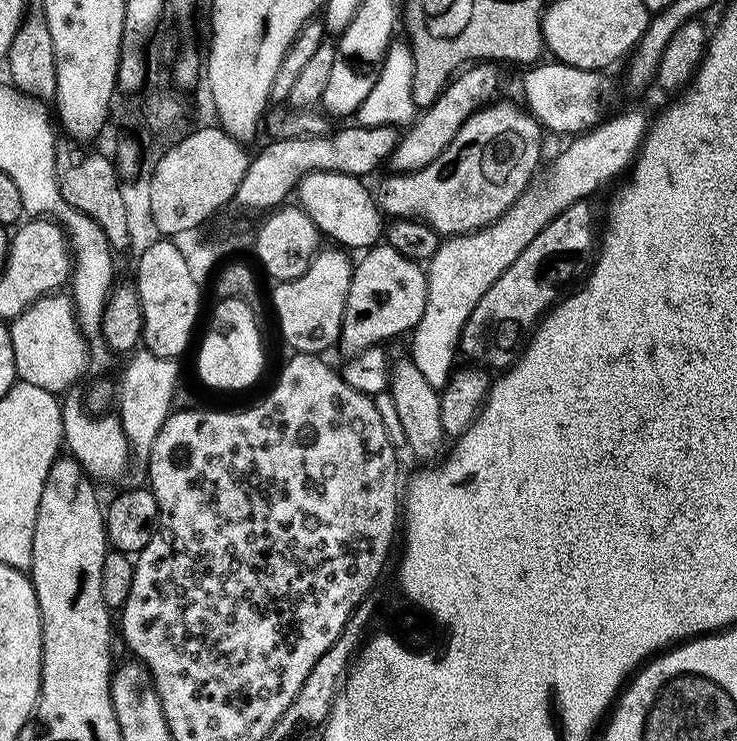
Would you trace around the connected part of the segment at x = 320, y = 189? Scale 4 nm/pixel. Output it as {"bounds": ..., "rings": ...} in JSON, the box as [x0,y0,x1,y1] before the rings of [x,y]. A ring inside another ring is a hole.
{"bounds":[295,172,386,250],"rings":[[[311,172],[301,178],[300,183],[296,185],[295,195],[300,196],[300,200],[298,199],[299,207],[303,208],[304,213],[316,223],[317,230],[327,239],[328,236],[332,239],[329,241],[348,250],[353,250],[352,248],[367,250],[381,243],[386,220],[380,211],[379,204],[376,203],[373,189],[371,187],[368,189],[364,184],[367,183],[359,176],[347,176],[337,172]]]}

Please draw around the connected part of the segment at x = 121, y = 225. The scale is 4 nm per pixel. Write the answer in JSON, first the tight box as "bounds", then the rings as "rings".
{"bounds":[55,138,130,253],"rings":[[[71,138],[57,141],[55,150],[55,174],[58,178],[59,192],[63,200],[72,208],[86,214],[98,222],[99,228],[106,234],[108,244],[115,253],[130,249],[128,235],[128,214],[124,204],[123,183],[115,161],[98,152],[84,150],[83,145]]]}

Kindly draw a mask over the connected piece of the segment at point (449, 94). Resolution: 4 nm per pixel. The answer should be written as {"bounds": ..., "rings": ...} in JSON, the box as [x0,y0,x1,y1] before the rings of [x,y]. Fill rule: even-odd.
{"bounds":[386,64,496,173],"rings":[[[482,64],[475,68],[468,69],[449,83],[444,89],[444,93],[436,99],[414,120],[407,129],[408,132],[399,137],[396,141],[396,148],[391,156],[388,157],[386,164],[393,173],[401,172],[417,172],[426,166],[430,166],[430,162],[434,162],[434,158],[438,158],[438,154],[442,154],[446,150],[446,146],[450,146],[450,142],[454,138],[454,134],[458,134],[458,130],[462,130],[462,126],[471,116],[475,116],[477,111],[489,103],[488,100],[496,92],[496,72],[493,65]]]}

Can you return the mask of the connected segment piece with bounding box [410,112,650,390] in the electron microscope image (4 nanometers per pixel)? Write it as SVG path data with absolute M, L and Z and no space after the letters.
M620 112L617 116L612 116L596 125L595 128L577 135L568 144L568 149L557 158L552 164L552 169L539 178L533 179L528 185L527 190L508 207L504 213L498 217L494 223L488 224L485 228L480 228L477 232L467 232L464 236L449 236L441 243L440 248L432 259L427 261L426 271L428 273L428 301L426 310L422 318L417 322L414 331L411 333L412 354L410 360L422 370L426 377L426 382L438 390L443 390L448 385L448 380L452 377L456 356L458 360L458 349L460 346L460 335L466 326L466 318L478 306L478 298L498 282L498 278L522 254L530 242L543 228L545 228L555 216L562 214L574 202L591 197L591 192L599 190L603 184L611 182L615 176L620 176L631 169L635 159L640 155L640 146L644 143L644 137L647 136L650 127L649 117L644 117L640 112Z

